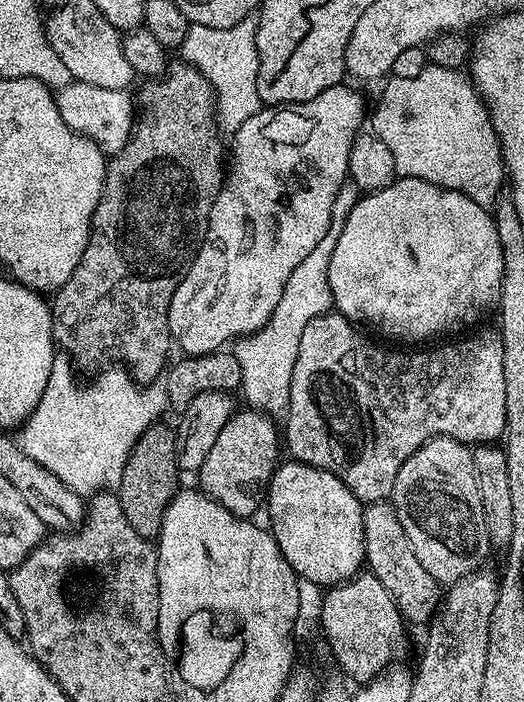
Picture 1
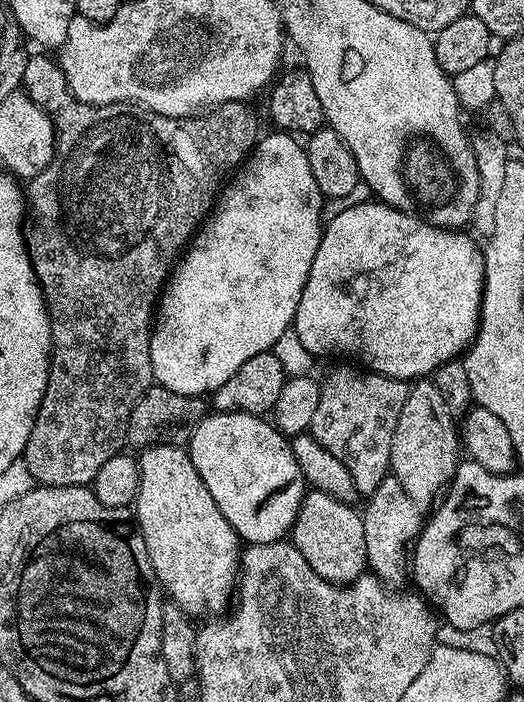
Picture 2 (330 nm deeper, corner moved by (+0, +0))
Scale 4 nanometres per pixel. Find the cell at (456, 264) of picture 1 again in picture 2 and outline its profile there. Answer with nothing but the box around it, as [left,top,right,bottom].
[294,202,484,382]

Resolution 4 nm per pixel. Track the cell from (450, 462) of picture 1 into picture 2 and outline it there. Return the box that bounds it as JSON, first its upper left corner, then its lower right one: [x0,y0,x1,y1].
[390,379,458,510]

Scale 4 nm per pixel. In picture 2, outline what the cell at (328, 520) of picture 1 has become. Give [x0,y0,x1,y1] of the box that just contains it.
[186,411,306,545]

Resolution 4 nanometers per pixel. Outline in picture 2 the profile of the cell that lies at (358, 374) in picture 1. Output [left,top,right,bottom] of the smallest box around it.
[310,366,409,498]

